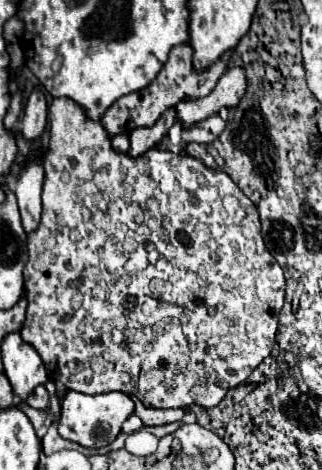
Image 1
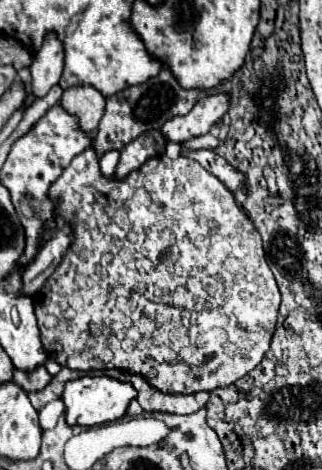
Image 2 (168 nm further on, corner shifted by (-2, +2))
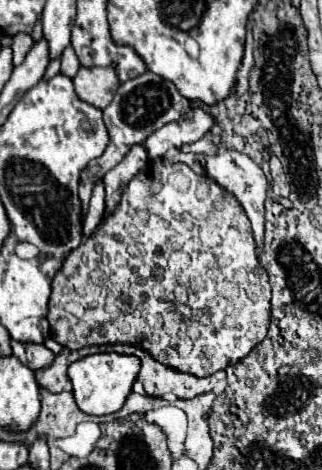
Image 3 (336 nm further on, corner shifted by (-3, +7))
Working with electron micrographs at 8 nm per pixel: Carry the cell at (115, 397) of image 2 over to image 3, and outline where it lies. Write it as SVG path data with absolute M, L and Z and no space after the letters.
M93 353L69 365L69 379L73 383L73 395L81 411L89 415L109 415L123 407L131 393L133 381L139 373L139 359L135 355L121 353Z

